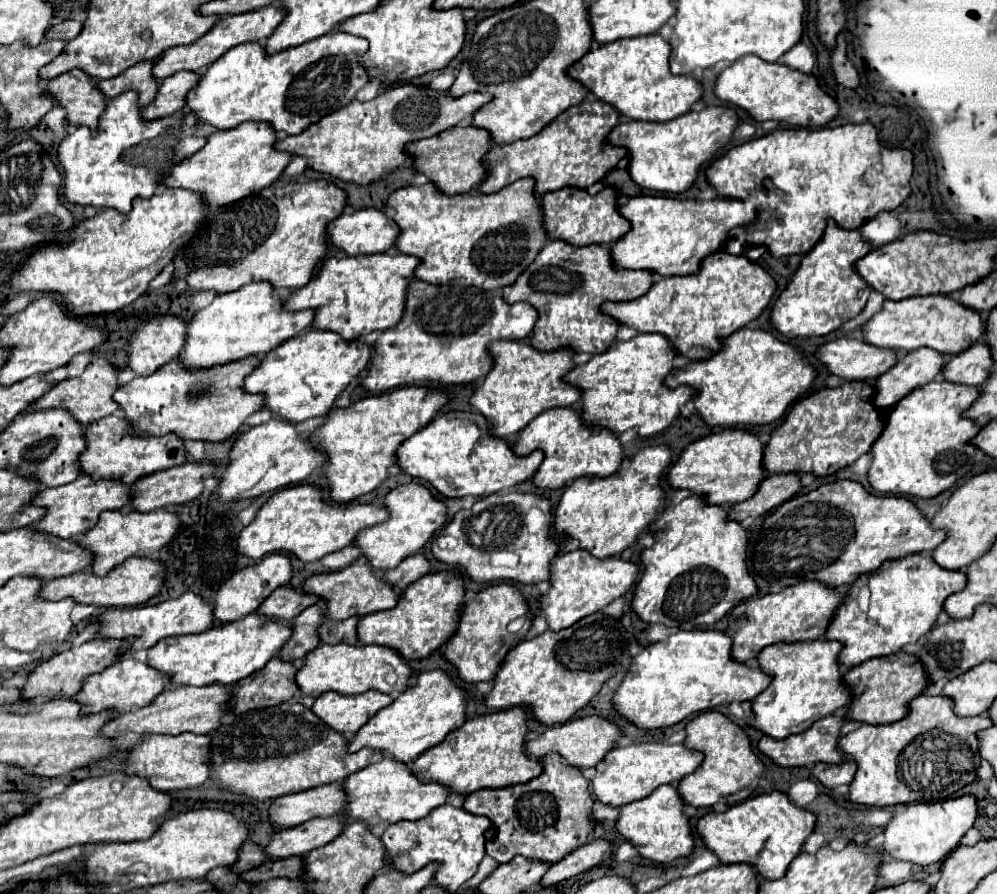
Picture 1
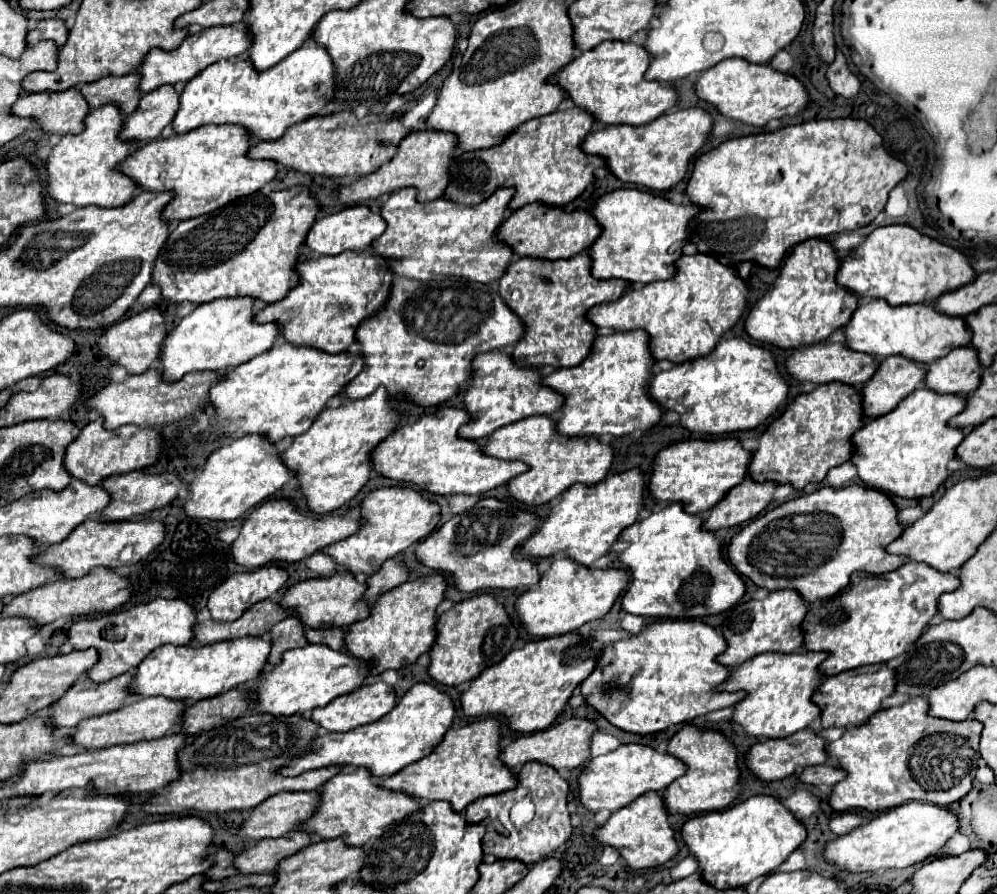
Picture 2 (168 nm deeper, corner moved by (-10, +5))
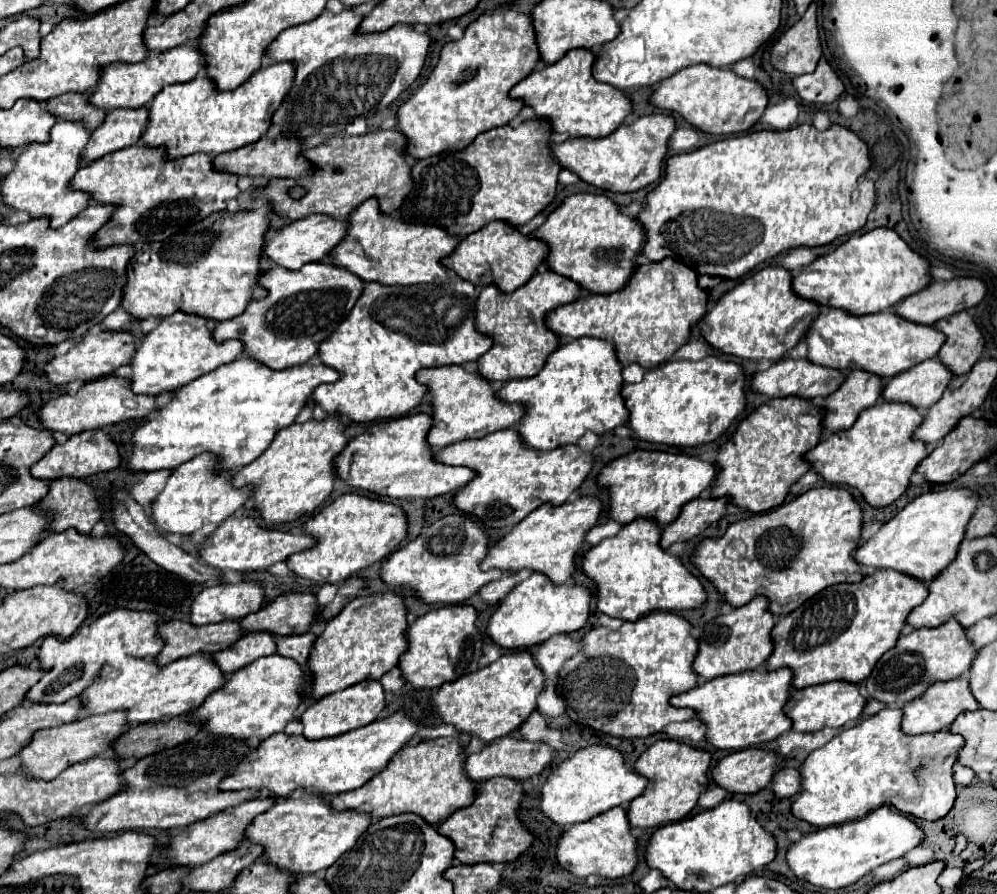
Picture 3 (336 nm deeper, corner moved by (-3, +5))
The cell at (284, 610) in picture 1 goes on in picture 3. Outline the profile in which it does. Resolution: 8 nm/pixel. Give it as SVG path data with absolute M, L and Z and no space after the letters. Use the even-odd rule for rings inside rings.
M185 621L161 623L157 627L157 635L165 645L161 653L155 655L155 663L163 667L195 653L217 653L233 645L241 633L243 631L239 627L239 621L221 621L203 627L195 627Z

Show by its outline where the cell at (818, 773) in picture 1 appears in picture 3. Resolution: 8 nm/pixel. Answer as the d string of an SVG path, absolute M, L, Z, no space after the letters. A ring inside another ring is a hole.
M785 767L785 769L779 769L779 771L773 775L771 791L773 791L773 795L775 795L777 799L791 799L791 797L797 795L799 783L801 783L799 771L797 771L797 769L791 769L791 767Z

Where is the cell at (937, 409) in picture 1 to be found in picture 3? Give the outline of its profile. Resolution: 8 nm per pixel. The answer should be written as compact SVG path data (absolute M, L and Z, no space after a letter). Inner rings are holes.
M877 401L859 413L851 429L837 431L819 441L811 453L805 455L805 461L809 461L811 469L827 483L849 485L857 489L871 507L885 507L905 493L909 477L927 455L925 443L911 439L921 421L923 415L909 405L885 405Z

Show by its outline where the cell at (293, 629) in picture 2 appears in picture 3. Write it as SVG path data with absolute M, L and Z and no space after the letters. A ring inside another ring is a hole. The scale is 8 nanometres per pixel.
M251 633L223 649L221 653L213 653L211 659L219 665L221 673L231 675L237 669L253 663L259 657L275 653L275 637L271 633Z

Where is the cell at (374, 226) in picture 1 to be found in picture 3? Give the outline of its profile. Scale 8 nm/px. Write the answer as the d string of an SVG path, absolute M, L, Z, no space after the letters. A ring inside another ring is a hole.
M307 215L277 231L269 231L265 237L265 245L261 247L263 249L261 255L289 271L295 271L305 263L323 261L331 253L331 249L341 241L341 237L345 237L345 231L347 231L345 221L335 221L327 215Z

